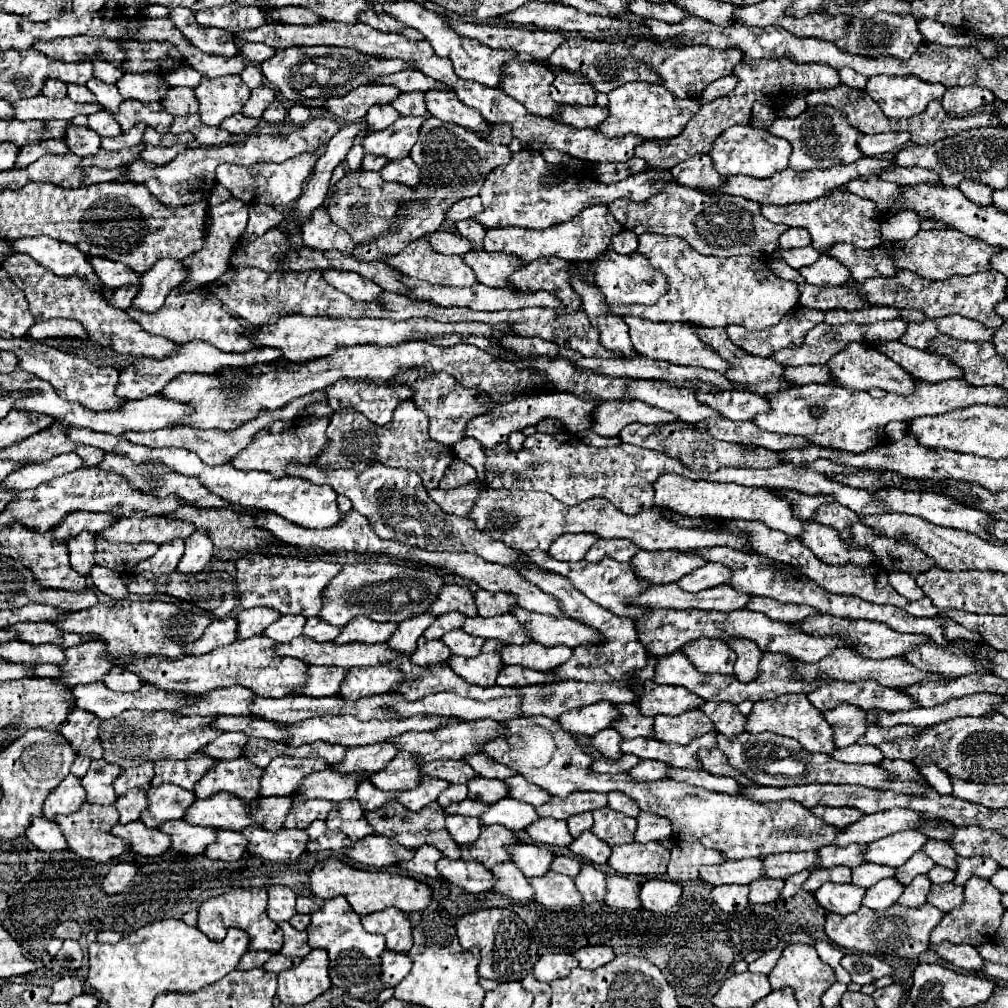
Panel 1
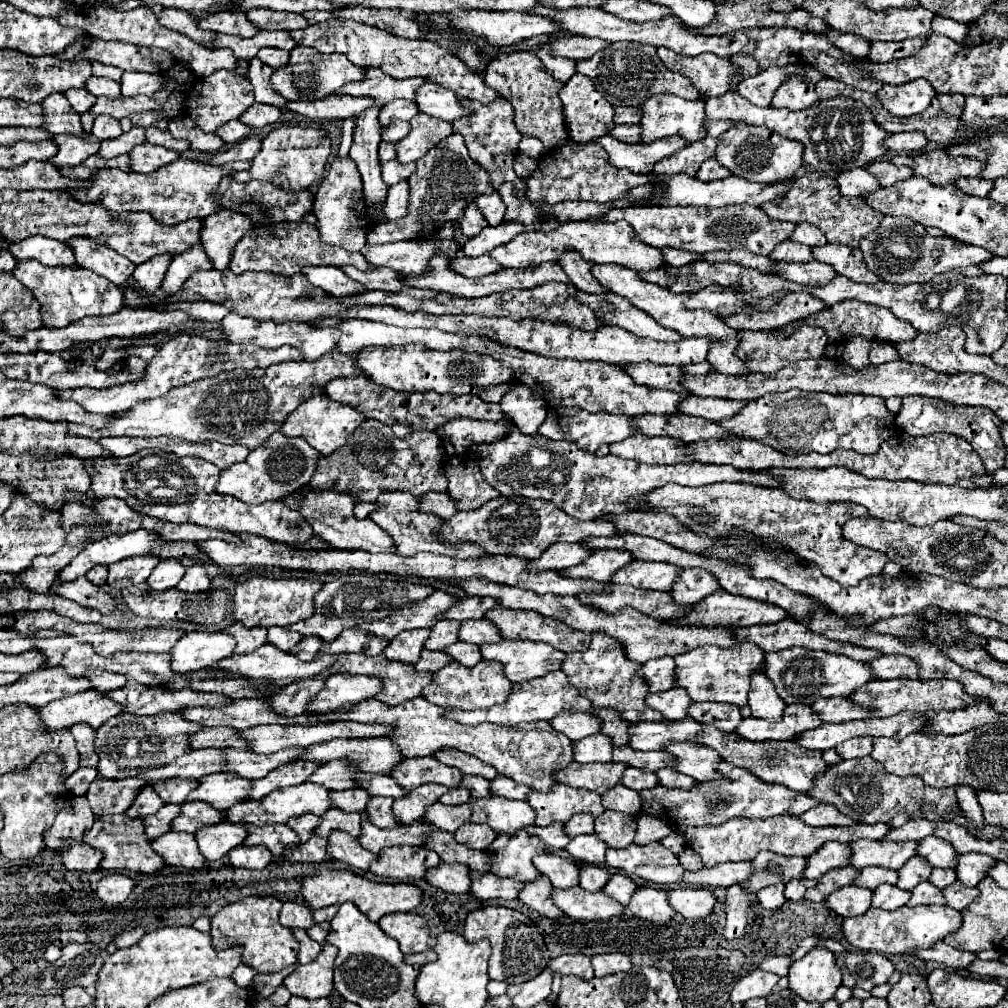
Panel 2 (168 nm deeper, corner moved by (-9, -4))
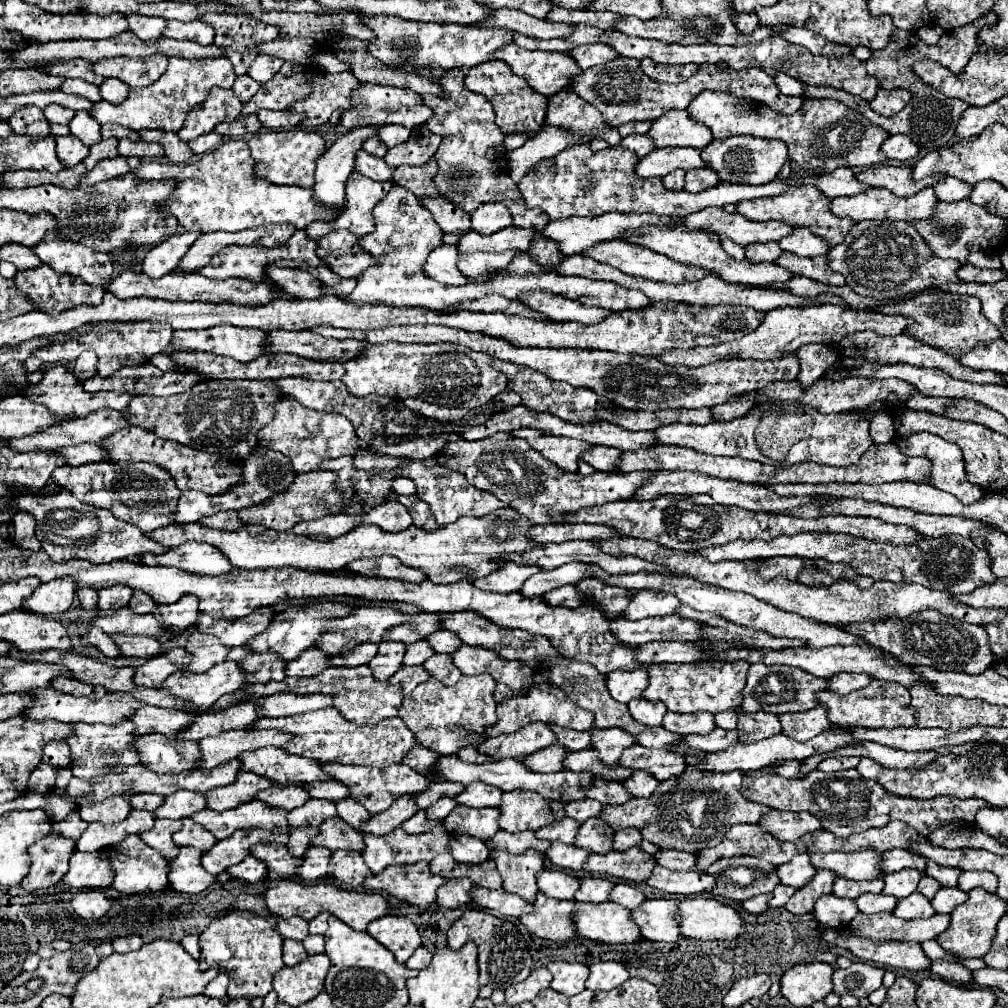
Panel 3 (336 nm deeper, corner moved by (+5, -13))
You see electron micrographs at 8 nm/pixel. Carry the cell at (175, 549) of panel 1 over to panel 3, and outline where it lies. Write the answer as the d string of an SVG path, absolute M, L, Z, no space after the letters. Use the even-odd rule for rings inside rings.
M134 591L134 595L132 595L128 607L132 609L132 613L140 613L140 615L144 615L144 613L152 613L154 607L156 607L156 603L154 603L146 593L142 593L142 591Z

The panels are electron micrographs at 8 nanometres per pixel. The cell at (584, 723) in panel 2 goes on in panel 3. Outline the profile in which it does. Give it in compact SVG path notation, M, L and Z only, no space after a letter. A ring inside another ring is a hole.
M530 723L524 729L518 729L516 733L488 737L486 741L482 741L478 745L478 749L480 749L480 753L494 757L494 761L520 759L538 749L554 745L554 741L556 741L556 737L548 723Z

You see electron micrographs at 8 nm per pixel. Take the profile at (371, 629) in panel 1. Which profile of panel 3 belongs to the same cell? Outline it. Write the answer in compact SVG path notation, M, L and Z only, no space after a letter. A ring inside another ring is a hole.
M316 647L306 649L304 653L300 653L300 657L286 663L286 677L312 677L312 675L318 675L320 671L324 671L328 667L326 661L328 661L328 655L320 653L320 649L316 649Z

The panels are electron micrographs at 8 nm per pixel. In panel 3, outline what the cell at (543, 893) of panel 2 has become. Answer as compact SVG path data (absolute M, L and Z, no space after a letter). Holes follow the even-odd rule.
M538 893L532 915L522 915L522 925L536 937L566 943L576 937L576 925L572 915L576 911L576 901L550 899Z

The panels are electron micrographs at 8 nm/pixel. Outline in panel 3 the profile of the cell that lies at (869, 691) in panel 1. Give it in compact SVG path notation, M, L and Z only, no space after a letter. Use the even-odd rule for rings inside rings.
M818 705L816 709L804 713L784 713L778 717L782 723L782 731L796 741L808 741L828 729L830 721L826 717L826 709Z

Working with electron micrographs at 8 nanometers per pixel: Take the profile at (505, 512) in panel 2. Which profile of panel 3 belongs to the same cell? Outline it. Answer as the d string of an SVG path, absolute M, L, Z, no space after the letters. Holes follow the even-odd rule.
M498 509L494 513L488 513L486 517L460 517L460 521L448 527L440 527L436 531L424 531L420 527L410 525L406 531L386 533L376 525L358 525L356 529L328 543L320 543L306 535L296 535L292 531L276 533L272 529L266 529L264 525L244 525L244 529L236 529L236 531L208 529L200 523L188 523L186 527L166 525L164 529L154 529L152 533L146 533L146 537L154 539L156 543L164 547L178 547L184 541L208 543L216 547L220 553L224 553L234 567L242 567L242 569L296 567L304 571L340 571L350 561L356 561L356 559L392 555L400 559L404 565L424 571L432 583L448 585L448 583L456 583L464 579L464 571L456 571L456 569L468 569L468 573L476 573L476 577L484 577L500 567L500 563L494 561L496 557L506 555L506 553L524 553L536 547L536 543L532 543L526 537L528 527L530 527L530 521L524 515L516 513L514 509Z

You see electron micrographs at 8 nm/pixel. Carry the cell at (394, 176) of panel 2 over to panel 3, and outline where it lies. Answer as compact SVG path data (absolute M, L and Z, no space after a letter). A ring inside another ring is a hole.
M360 149L356 153L356 163L354 163L354 171L374 179L374 181L390 181L392 179L392 173L394 173L394 167L386 165L384 159L378 159L378 157L372 157L370 153L366 153L364 149Z

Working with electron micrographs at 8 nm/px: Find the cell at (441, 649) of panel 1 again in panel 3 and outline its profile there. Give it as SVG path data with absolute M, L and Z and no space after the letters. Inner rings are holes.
M420 665L420 667L400 667L400 671L394 673L388 681L400 685L400 687L402 687L402 695L408 695L408 693L412 693L420 683L424 683L424 681L428 681L428 679L430 679L428 671Z

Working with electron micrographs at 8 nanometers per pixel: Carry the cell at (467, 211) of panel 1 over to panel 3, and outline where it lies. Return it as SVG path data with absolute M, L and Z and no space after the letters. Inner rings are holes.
M484 203L480 205L472 217L472 231L478 231L482 235L490 235L496 233L504 227L514 225L510 211L504 207L504 203Z

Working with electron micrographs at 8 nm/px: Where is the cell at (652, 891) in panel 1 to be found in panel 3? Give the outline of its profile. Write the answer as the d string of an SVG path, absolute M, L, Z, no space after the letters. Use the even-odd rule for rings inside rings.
M690 897L678 907L680 931L690 939L732 941L744 933L740 913L714 897Z

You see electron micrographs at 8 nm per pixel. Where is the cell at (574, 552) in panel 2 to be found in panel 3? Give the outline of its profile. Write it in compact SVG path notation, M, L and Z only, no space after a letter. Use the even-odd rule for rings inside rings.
M504 563L494 573L486 575L482 579L476 579L474 585L478 589L484 589L484 591L512 593L512 591L518 591L522 587L522 583L538 571L540 571L538 567L524 567L524 565L516 565L516 563Z

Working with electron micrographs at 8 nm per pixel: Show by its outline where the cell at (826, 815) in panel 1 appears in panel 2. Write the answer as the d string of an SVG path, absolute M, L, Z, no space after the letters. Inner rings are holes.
M818 804L810 808L808 812L804 812L800 818L808 826L850 826L854 824L854 820L850 820L848 816L844 816L842 812L838 812L838 808L830 804Z

